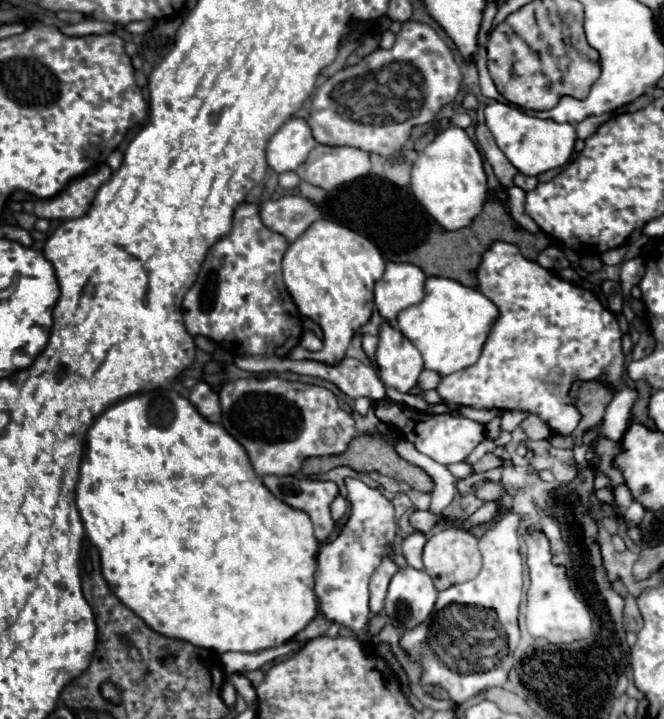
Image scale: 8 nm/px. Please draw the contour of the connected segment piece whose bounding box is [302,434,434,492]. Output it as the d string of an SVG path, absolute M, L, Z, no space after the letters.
M362 434L362 436L356 436L356 438L350 442L348 450L346 450L344 454L340 454L340 456L307 458L304 460L304 464L302 464L302 474L304 474L304 476L314 476L314 474L322 474L322 472L328 472L328 470L332 470L332 468L338 468L338 466L352 466L358 473L370 473L372 470L376 470L376 472L380 472L382 476L390 476L390 478L394 478L394 480L398 480L398 482L406 482L410 488L420 490L420 492L432 492L432 488L434 488L432 478L430 478L422 468L418 468L418 466L414 466L414 464L402 460L402 458L396 454L396 450L390 446L390 442L386 442L384 436L380 436L380 434Z

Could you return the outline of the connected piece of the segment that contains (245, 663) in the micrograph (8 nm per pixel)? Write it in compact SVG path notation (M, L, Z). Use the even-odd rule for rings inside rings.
M286 642L282 646L276 646L276 648L268 648L268 650L262 650L262 652L254 652L254 654L244 654L244 652L226 652L220 656L222 664L224 664L224 670L226 674L244 674L244 672L250 672L250 670L258 670L260 666L280 658L280 656L286 656L288 652L296 650L298 648L298 642Z

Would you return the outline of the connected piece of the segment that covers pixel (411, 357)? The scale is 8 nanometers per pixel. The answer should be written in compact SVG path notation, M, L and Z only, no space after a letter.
M384 322L378 332L376 348L378 378L398 392L408 392L410 388L416 386L422 368L424 362L414 344L400 330Z

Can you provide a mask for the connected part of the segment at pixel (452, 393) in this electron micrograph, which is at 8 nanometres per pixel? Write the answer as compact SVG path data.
M494 242L482 254L480 266L476 268L476 282L478 290L496 304L500 314L492 324L478 362L466 370L444 376L436 386L436 392L444 402L484 410L496 408L536 414L548 424L552 434L570 436L580 422L580 412L570 398L570 388L574 382L602 380L614 392L626 388L624 354L620 346L622 332L618 328L618 320L590 290L562 280L556 272L550 272L538 262L524 258L518 246L508 242Z

